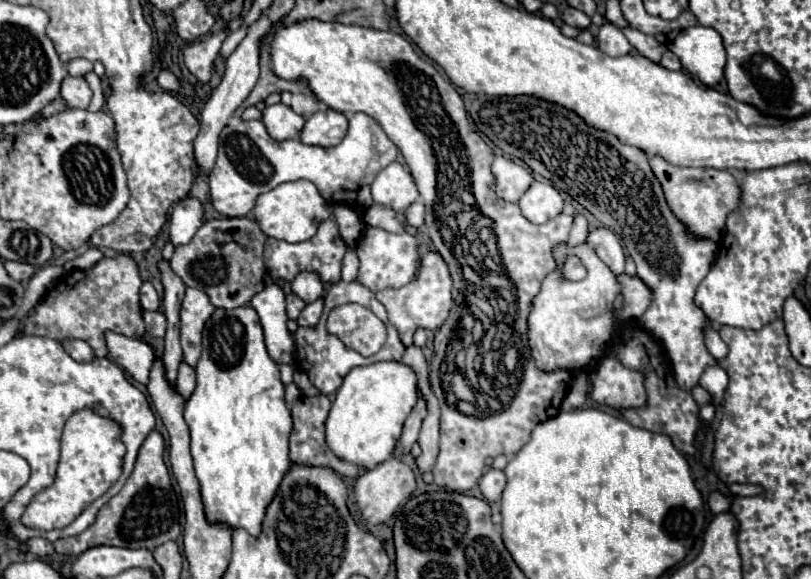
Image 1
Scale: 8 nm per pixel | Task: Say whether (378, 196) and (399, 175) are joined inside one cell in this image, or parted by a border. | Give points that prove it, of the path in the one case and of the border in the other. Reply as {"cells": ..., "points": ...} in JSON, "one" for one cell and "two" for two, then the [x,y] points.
{"cells":"one","points":[[379,194]]}

